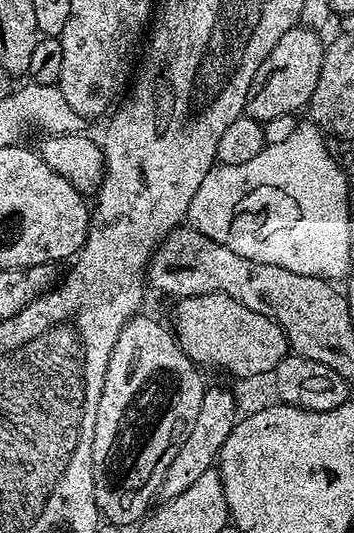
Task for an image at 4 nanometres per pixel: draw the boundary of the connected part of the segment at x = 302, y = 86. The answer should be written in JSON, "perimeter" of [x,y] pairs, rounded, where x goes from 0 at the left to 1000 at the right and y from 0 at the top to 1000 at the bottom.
{"perimeter":[[[836,51],[794,66],[782,88],[760,96],[749,118],[737,118],[737,126],[726,126],[726,141],[715,141],[695,218],[749,229],[782,223],[782,216],[842,214],[845,205],[856,208],[870,203],[907,135],[918,77],[901,69],[910,68],[893,56],[864,51]]]}

